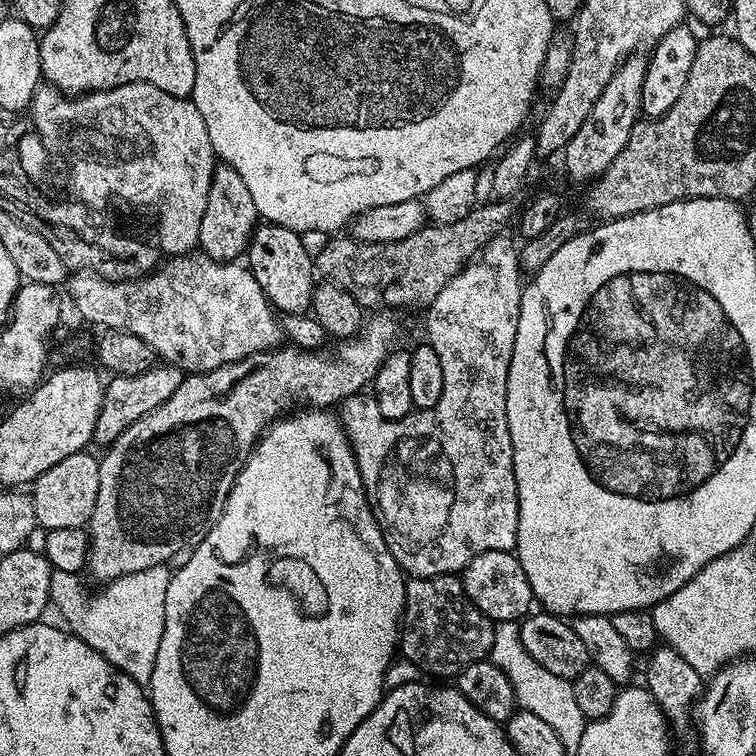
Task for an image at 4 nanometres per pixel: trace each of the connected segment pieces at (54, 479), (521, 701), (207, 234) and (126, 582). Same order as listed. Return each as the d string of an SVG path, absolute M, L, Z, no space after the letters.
M85 450L78 454L70 454L70 458L62 458L58 466L50 466L31 485L30 495L34 502L34 514L39 527L47 530L70 530L84 528L94 514L94 502L98 502L98 474L100 460Z
M502 620L495 625L490 658L502 670L502 674L506 674L506 678L510 678L510 686L514 686L517 705L523 711L542 718L542 722L547 722L554 729L554 734L558 734L558 738L562 738L565 753L576 753L578 742L582 742L586 721L582 710L578 707L577 700L574 699L572 681L558 678L558 674L550 674L550 670L546 670L546 666L540 665L530 655L530 650L526 650L526 646L522 646L520 626L517 621Z
M217 163L212 181L210 194L206 202L206 214L202 214L202 226L198 226L199 251L205 256L225 262L236 262L247 253L252 234L258 227L258 217L254 198L250 198L250 190L238 170L226 163Z
M159 564L150 570L138 570L109 580L101 592L91 596L77 573L53 571L51 603L64 615L63 623L86 642L86 646L98 650L98 654L118 670L146 686L154 674L154 658L158 658L158 646L166 626L166 586L171 577L172 572Z

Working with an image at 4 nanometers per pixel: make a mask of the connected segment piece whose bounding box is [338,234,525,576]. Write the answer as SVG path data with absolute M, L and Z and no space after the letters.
M508 234L495 236L482 251L477 252L476 256L468 265L458 274L454 274L454 278L450 282L446 282L446 286L442 290L438 290L438 298L434 298L432 304L427 305L426 313L428 312L428 336L427 343L431 344L434 354L438 354L438 358L442 358L442 398L438 398L438 402L432 408L421 408L413 410L406 418L401 420L384 420L382 418L382 410L378 410L378 402L370 394L357 394L346 398L344 403L339 405L338 419L344 426L344 433L348 435L348 445L354 450L356 461L358 462L358 470L362 474L362 486L364 493L368 495L368 505L372 507L372 513L376 519L376 524L382 530L386 546L390 550L390 554L394 554L394 558L400 563L401 569L405 573L412 576L446 576L459 573L463 570L473 558L483 552L490 550L498 550L499 552L512 552L516 546L518 538L518 482L514 478L514 450L510 442L510 422L506 422L506 382L508 381L508 371L510 370L510 358L514 354L514 338L518 334L518 314L522 306L522 294L525 290L525 285L520 284L520 276L522 277L522 269L520 266L520 257L518 255L517 245L512 245L512 240Z

